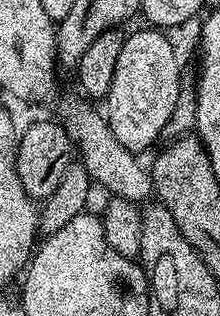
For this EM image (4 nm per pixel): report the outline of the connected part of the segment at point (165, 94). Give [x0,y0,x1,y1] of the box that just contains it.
[107,28,183,155]

